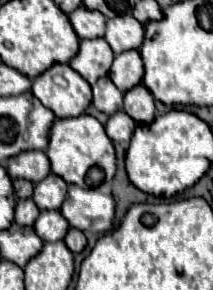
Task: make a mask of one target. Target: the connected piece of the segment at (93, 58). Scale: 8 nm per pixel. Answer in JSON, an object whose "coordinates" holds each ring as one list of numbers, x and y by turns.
{"coordinates":[[103,38,81,40,79,54,69,62,69,66,79,72,89,84,95,84,99,78,109,74,113,62,113,50]]}

